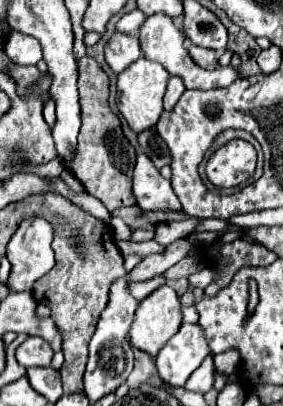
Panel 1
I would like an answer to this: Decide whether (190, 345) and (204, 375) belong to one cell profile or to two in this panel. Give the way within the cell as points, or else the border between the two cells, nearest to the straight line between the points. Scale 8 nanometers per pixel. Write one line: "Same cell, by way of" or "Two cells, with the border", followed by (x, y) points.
Two cells, with the border (185, 387), (190, 375), (200, 367), (206, 360), (206, 357), (211, 356)

